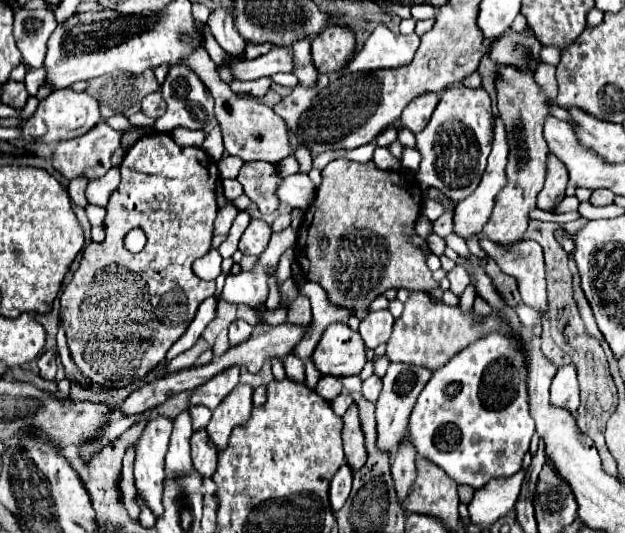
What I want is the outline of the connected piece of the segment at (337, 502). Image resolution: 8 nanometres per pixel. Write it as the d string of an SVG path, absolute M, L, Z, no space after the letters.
M343 464L339 468L339 472L333 476L331 480L331 486L329 486L329 498L331 498L331 510L339 512L345 504L345 500L349 498L349 492L351 492L351 470Z

